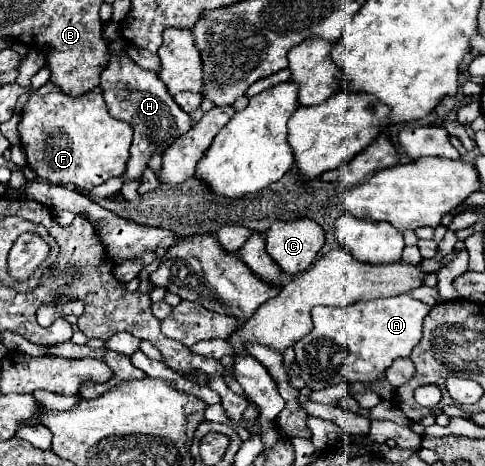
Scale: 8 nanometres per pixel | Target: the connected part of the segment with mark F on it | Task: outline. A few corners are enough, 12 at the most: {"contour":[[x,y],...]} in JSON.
{"contour":[[52,82],[22,106],[28,166],[90,190],[122,176],[132,126],[98,86]]}

